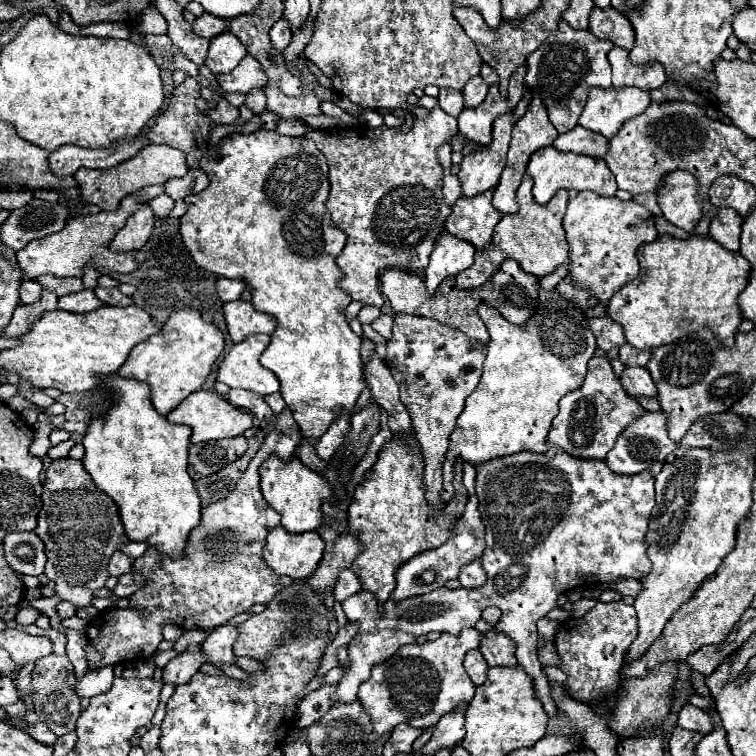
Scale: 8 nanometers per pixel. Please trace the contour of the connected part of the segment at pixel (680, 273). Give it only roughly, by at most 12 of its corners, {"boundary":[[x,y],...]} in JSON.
{"boundary":[[710,235],[640,245],[608,317],[636,349],[730,347],[750,261]]}

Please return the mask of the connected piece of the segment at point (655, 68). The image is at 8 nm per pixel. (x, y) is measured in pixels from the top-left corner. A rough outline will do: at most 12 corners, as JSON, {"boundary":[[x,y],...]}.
{"boundary":[[628,51],[608,53],[614,87],[652,91],[666,83],[658,61],[634,65]]}

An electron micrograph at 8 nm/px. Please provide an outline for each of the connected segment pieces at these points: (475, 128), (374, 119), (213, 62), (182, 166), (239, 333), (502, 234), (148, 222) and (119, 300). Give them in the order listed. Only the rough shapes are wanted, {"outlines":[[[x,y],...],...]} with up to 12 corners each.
{"outlines":[[[492,85],[476,109],[458,115],[458,129],[478,145],[492,141],[496,115],[510,111]],[[365,109],[359,117],[366,127],[384,124],[383,116],[375,110]],[[230,31],[210,39],[204,63],[214,75],[230,73],[244,45]],[[146,145],[110,169],[78,169],[80,197],[102,211],[186,175],[184,153]],[[244,299],[224,303],[228,333],[240,343],[272,335],[276,319]],[[522,177],[520,211],[504,215],[472,267],[460,289],[480,287],[508,257],[536,275],[568,263],[562,229],[568,191],[548,205]],[[132,213],[110,241],[114,251],[136,251],[148,241],[154,213]],[[116,287],[94,289],[106,305],[132,305],[128,295]]]}

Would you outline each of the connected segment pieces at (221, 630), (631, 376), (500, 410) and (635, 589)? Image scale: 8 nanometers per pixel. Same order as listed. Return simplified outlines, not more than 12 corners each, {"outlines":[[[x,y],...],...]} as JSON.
{"outlines":[[[236,625],[216,627],[202,651],[208,663],[234,663]],[[624,367],[620,381],[630,397],[656,397],[646,367]],[[540,287],[524,325],[478,305],[480,385],[450,435],[478,465],[546,453],[558,401],[584,383],[596,337]],[[618,581],[616,585],[600,585],[616,589],[622,595],[636,597],[642,591],[640,581]]]}

